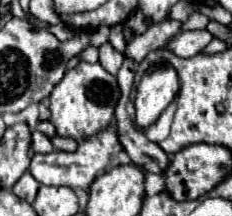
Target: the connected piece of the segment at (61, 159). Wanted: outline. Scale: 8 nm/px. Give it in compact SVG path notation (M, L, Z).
M113 124L107 130L87 138L85 142L81 142L77 152L73 152L73 154L59 152L59 150L53 150L51 154L31 154L29 172L33 174L33 178L39 184L47 184L47 186L61 186L61 184L65 184L65 186L81 188L81 190L89 192L89 186L93 184L93 178L99 176L101 172L105 172L107 168L111 168L113 164L117 164L121 152L123 152L123 146L119 142L117 128Z

